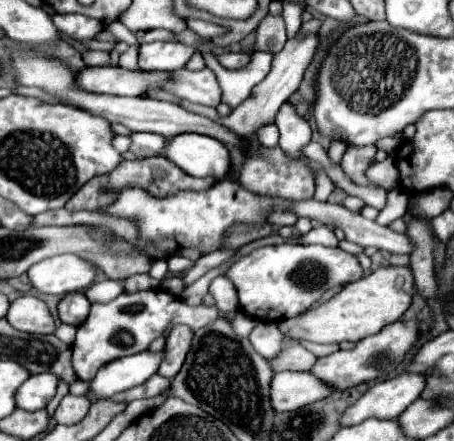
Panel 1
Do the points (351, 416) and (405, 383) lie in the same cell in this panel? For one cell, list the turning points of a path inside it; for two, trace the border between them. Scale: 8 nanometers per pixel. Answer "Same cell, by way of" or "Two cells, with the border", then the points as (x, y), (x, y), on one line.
Same cell, by way of (380, 404)

